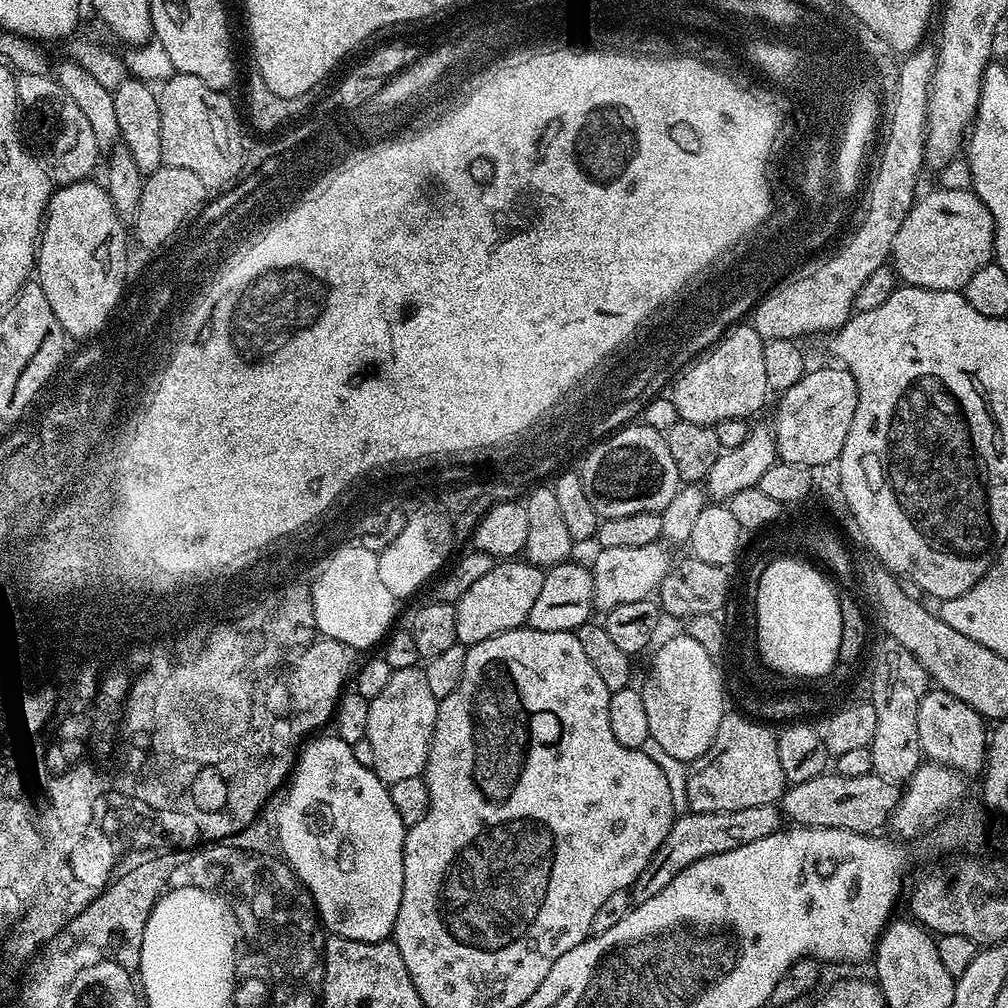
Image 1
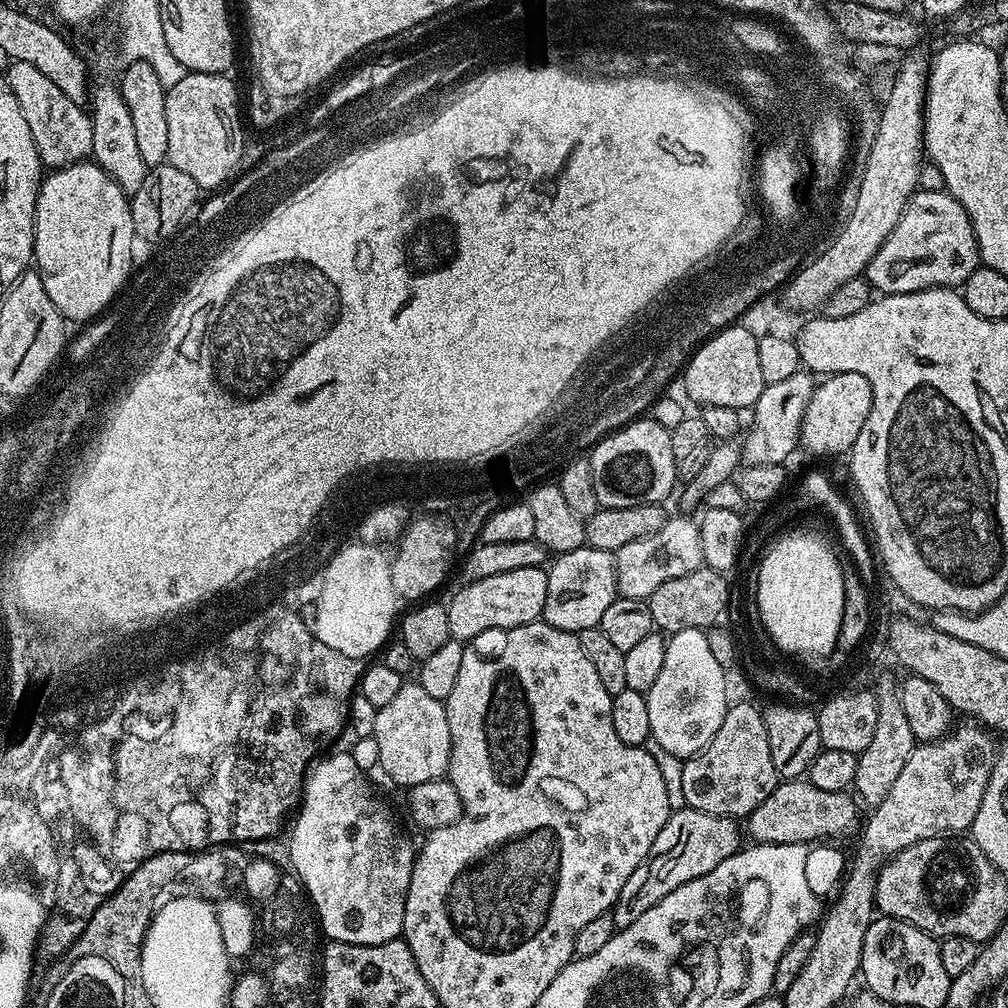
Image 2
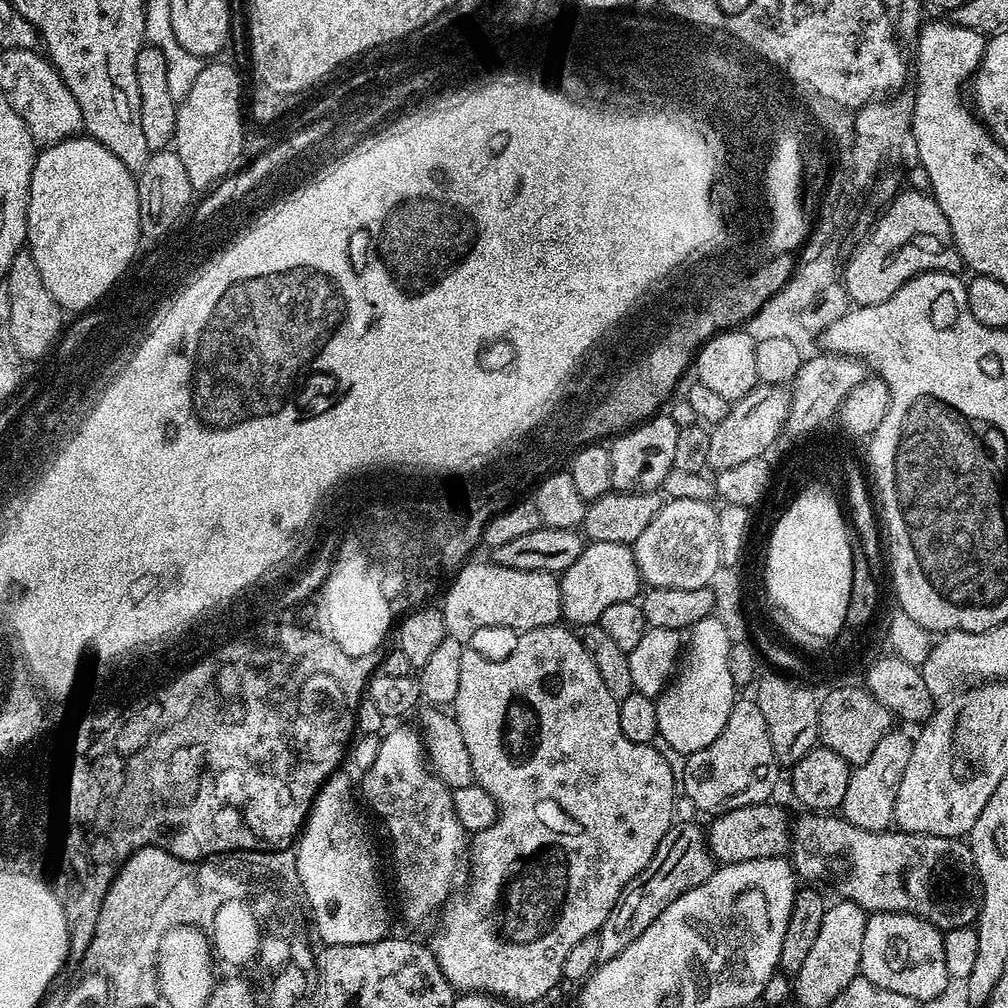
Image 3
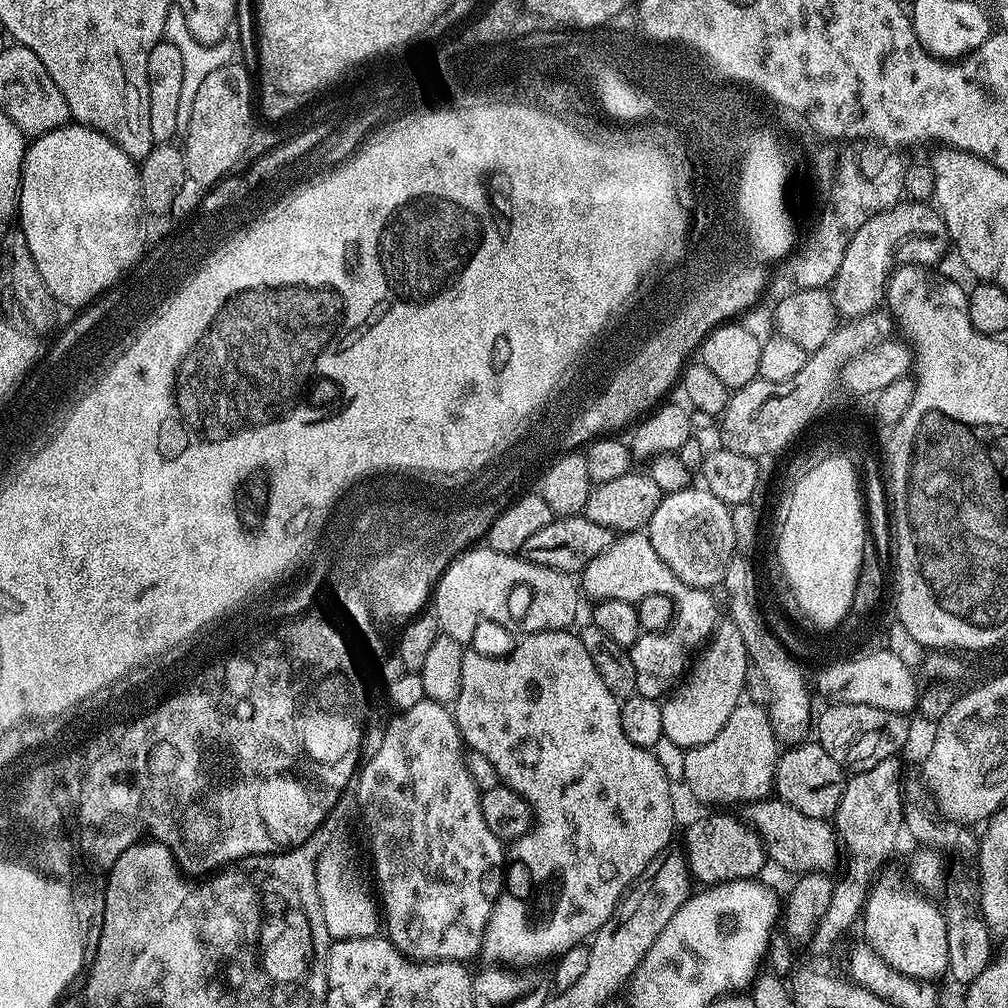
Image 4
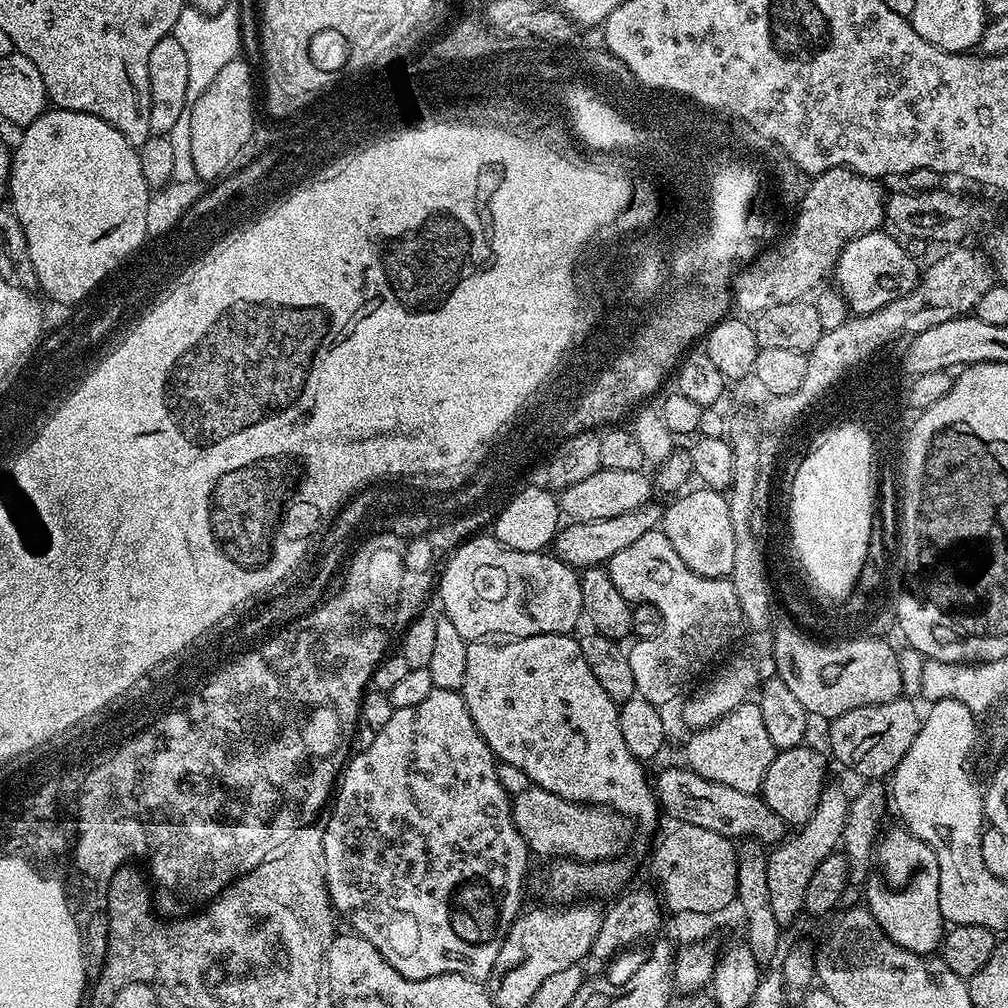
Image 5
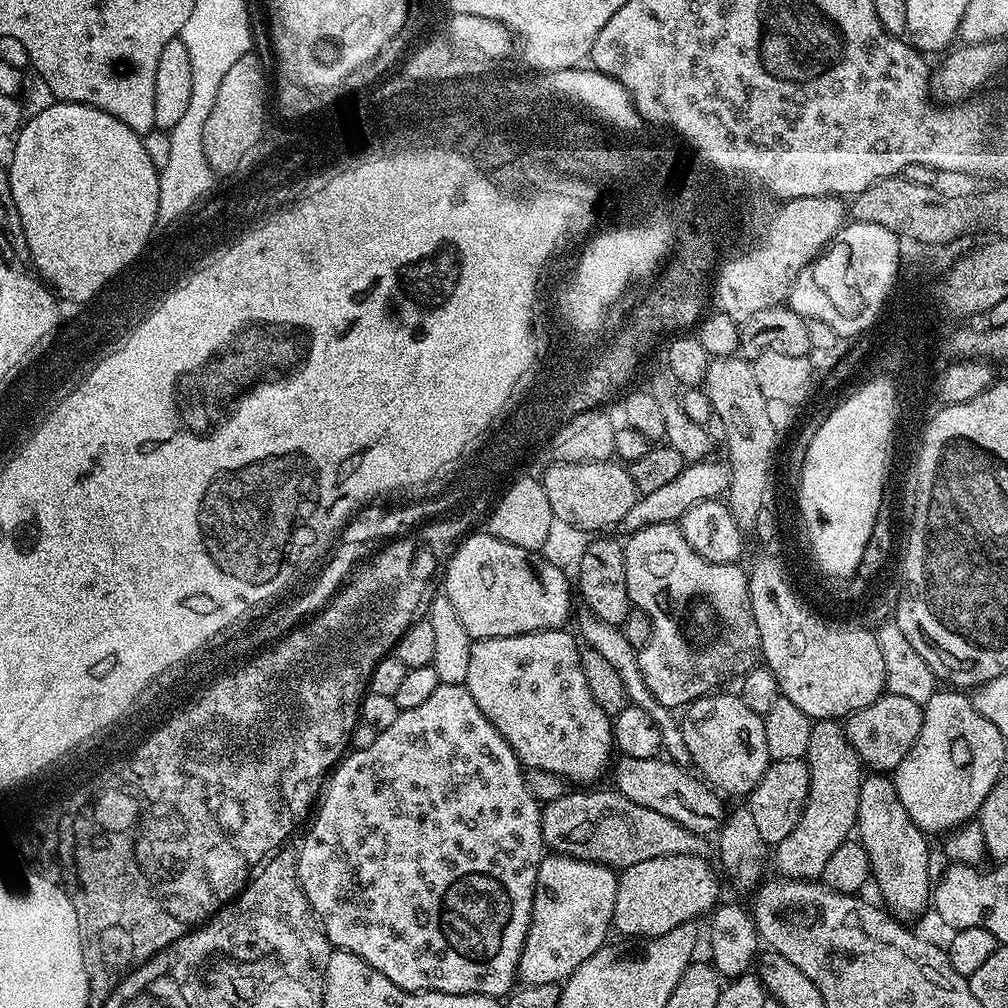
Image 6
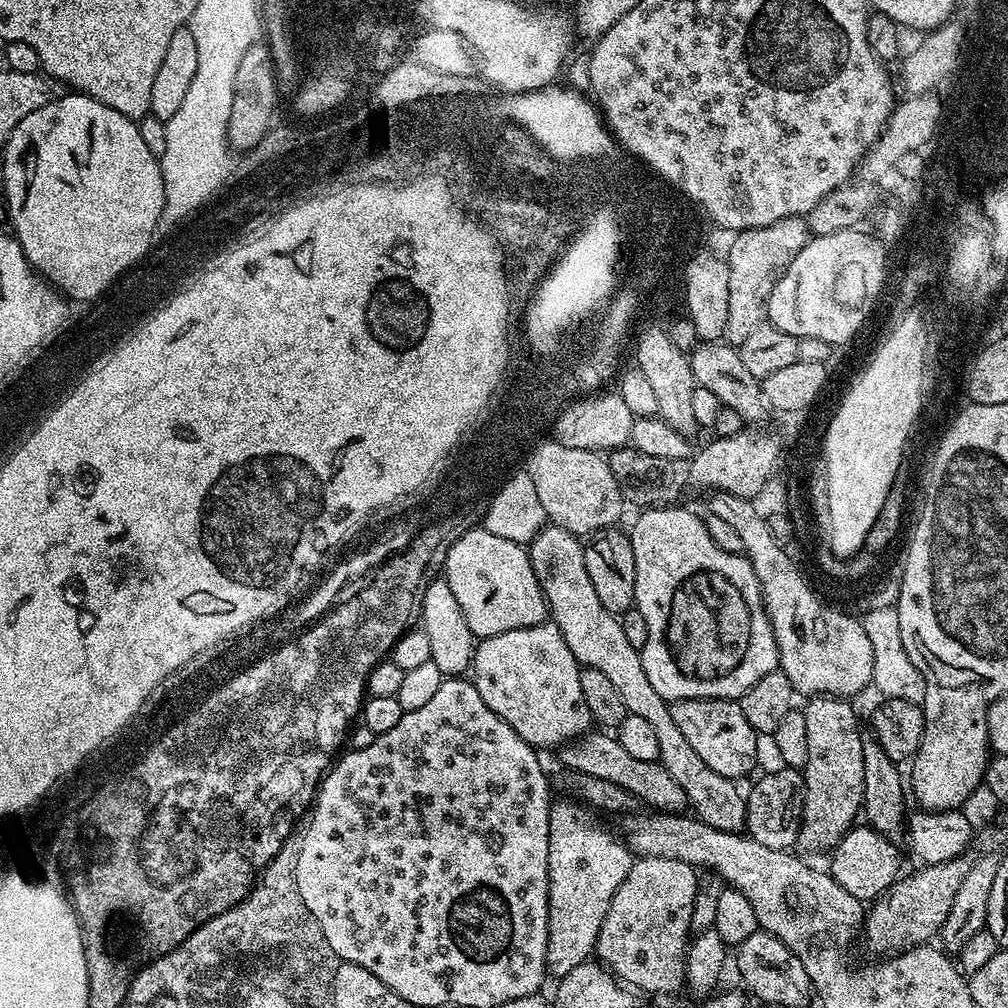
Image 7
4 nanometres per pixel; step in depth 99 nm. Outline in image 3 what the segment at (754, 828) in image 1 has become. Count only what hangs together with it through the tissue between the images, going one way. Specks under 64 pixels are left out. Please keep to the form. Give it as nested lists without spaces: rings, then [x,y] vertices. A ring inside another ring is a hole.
[[[673,823],[672,829],[662,838],[658,850],[654,850],[654,858],[626,886],[626,890],[620,895],[620,901],[614,906],[614,910],[608,916],[608,920],[599,930],[600,955],[607,958],[622,954],[674,898],[678,898],[686,890],[706,882],[710,874],[714,871],[714,861],[712,859],[712,849],[708,846],[708,838],[703,827],[696,824]]]

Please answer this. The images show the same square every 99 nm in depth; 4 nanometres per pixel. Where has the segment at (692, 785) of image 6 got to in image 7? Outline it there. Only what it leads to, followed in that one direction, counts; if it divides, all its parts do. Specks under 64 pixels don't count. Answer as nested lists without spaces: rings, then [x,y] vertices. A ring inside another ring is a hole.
[[[589,730],[577,740],[563,745],[558,755],[565,769],[590,774],[591,777],[609,779],[615,786],[628,791],[641,805],[649,804],[649,809],[664,814],[680,814],[688,804],[687,794],[674,782],[674,777],[659,762],[642,762],[634,758],[617,742],[615,735],[604,730]]]

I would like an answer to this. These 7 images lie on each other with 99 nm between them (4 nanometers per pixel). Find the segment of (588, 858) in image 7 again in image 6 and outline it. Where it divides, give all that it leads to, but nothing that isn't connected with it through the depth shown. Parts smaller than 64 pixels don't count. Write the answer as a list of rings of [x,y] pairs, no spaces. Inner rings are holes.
[[[545,855],[538,866],[536,889],[532,903],[532,917],[520,959],[519,979],[525,985],[560,984],[568,979],[590,954],[605,947],[608,931],[613,931],[614,902],[618,894],[618,876],[607,864],[595,864],[573,856]]]

